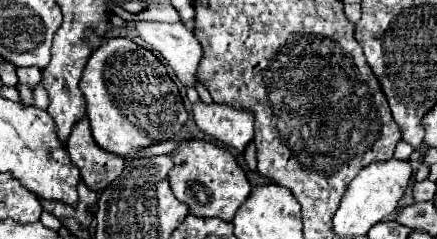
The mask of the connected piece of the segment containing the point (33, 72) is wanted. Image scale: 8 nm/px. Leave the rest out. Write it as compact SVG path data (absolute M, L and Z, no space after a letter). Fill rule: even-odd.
M18 67L16 69L19 84L35 86L41 81L41 71L38 67Z

